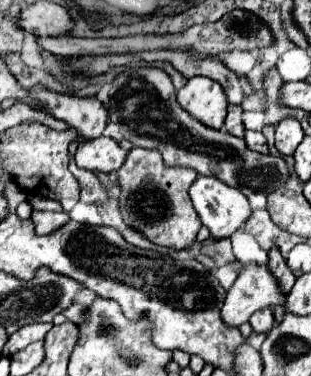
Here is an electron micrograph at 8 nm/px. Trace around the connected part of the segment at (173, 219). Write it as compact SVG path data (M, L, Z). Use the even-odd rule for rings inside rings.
M131 148L127 154L127 160L119 168L119 184L121 184L119 204L121 204L125 222L133 226L135 230L143 232L151 242L159 246L189 248L195 242L197 232L201 228L199 216L195 214L195 208L191 206L191 198L189 198L189 186L193 184L195 178L197 178L197 172L191 168L179 168L179 166L167 168L157 150ZM141 194L153 194L157 200L161 200L163 214L155 218L143 214L141 206L137 206L137 196Z

